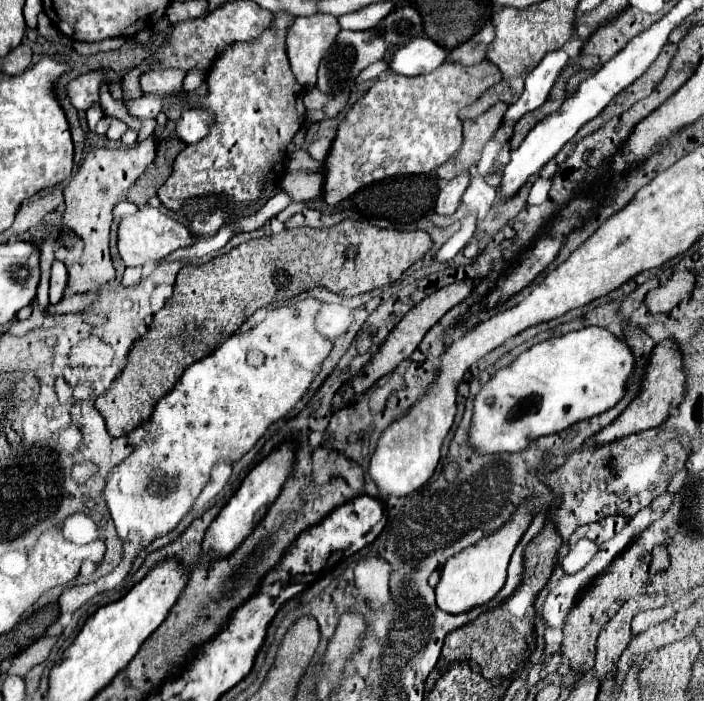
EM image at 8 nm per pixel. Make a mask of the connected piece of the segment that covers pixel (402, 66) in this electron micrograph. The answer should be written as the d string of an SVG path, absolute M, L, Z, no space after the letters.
M414 38L412 42L398 48L398 52L392 58L390 68L404 76L428 74L444 62L446 54L448 54L448 50L442 48L440 44L436 44L434 40Z

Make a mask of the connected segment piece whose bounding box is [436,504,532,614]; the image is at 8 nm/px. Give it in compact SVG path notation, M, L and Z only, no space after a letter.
M524 504L516 510L516 514L508 522L508 526L502 526L502 530L496 530L494 534L482 538L482 542L476 542L474 546L452 556L444 564L442 578L436 586L436 604L444 612L460 614L460 612L466 612L474 606L480 606L480 604L486 604L488 600L492 600L506 582L506 568L510 562L510 556L512 556L516 544L520 542L522 534L526 532L530 518L532 518L532 510Z

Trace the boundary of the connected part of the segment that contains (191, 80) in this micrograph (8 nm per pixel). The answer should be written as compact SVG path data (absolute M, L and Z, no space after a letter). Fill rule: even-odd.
M192 70L192 72L184 78L184 90L186 90L186 92L194 92L194 90L198 90L198 88L204 84L204 80L206 80L206 74L204 74L204 72Z

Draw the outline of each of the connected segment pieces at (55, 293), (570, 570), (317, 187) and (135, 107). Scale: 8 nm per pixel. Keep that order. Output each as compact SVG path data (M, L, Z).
M54 262L52 264L52 276L50 276L50 304L58 304L62 300L66 284L68 284L66 266L60 262Z
M580 540L576 546L570 546L568 556L560 562L560 566L564 568L566 574L574 574L578 570L582 570L598 552L598 544L592 540Z
M288 172L280 184L282 192L286 192L292 202L308 202L322 194L322 172Z
M144 94L140 98L134 98L134 100L128 100L124 102L126 106L126 112L128 116L132 118L156 118L158 112L160 112L160 106L162 102L170 98L170 96L160 96L160 94Z

